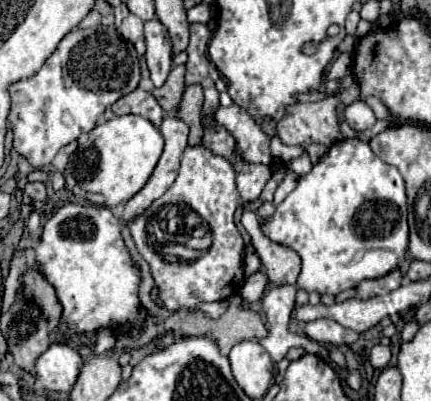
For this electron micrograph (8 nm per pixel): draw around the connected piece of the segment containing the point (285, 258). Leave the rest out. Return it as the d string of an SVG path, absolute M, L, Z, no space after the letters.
M244 209L242 213L242 225L252 237L252 243L262 259L262 267L266 271L268 283L278 287L278 285L296 285L296 277L300 273L300 259L294 251L288 247L282 247L268 237L262 235L260 225L258 225L258 215L252 209Z

